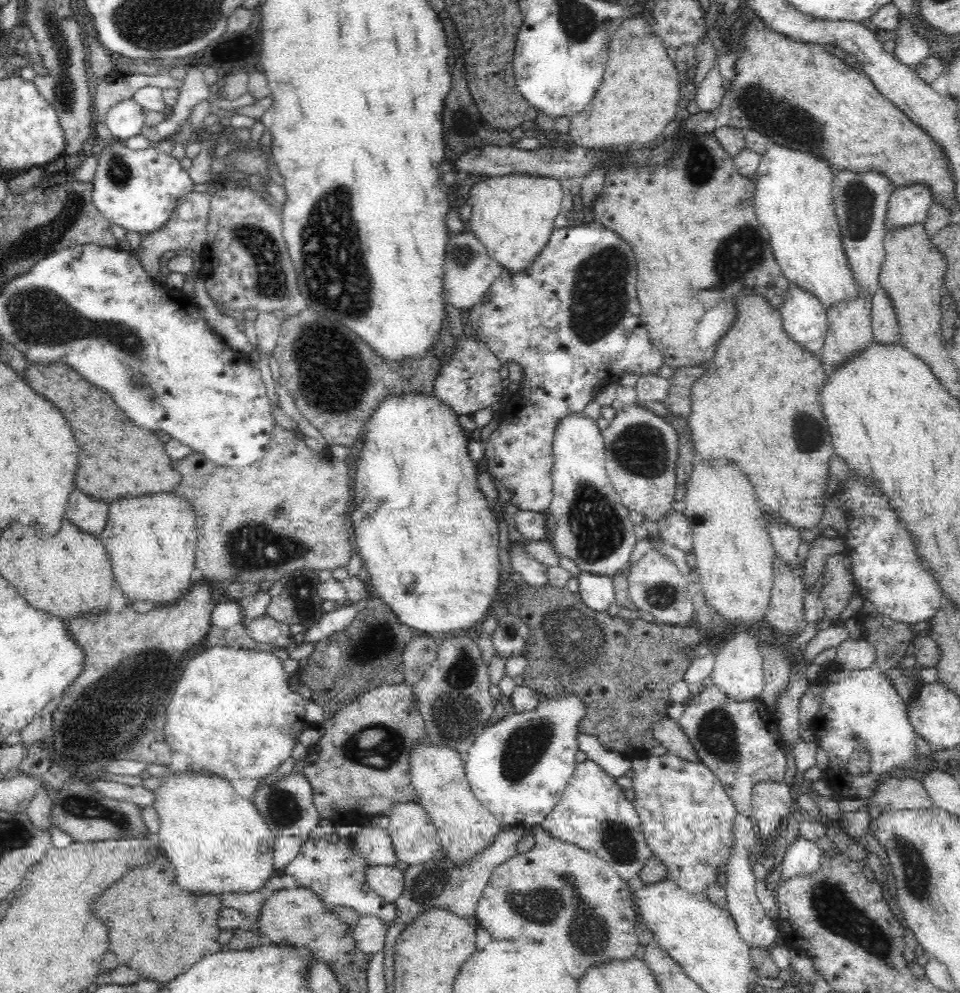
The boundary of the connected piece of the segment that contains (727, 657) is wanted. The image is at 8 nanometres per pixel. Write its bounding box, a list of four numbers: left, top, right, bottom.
[710,631,765,701]

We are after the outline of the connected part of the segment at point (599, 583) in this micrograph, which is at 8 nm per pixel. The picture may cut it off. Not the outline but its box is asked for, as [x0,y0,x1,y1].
[578,573,616,611]

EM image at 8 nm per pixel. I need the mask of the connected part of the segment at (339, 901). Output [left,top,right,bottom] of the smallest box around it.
[281,834,398,925]

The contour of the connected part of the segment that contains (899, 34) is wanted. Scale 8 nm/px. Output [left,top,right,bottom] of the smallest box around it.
[895,20,929,67]

